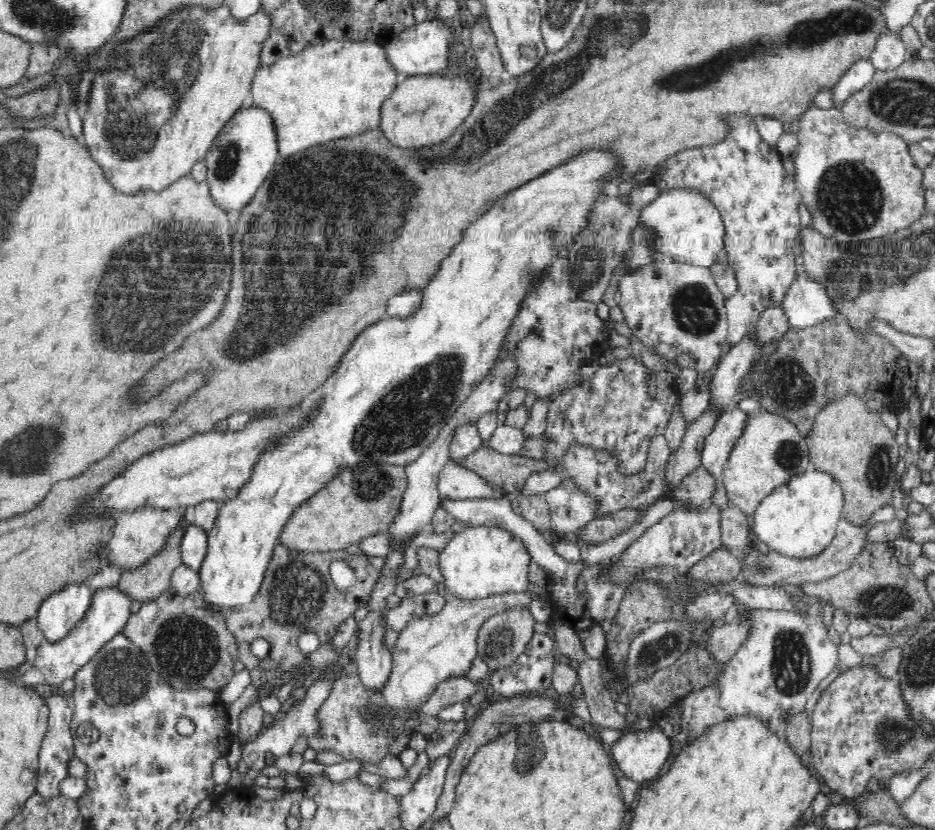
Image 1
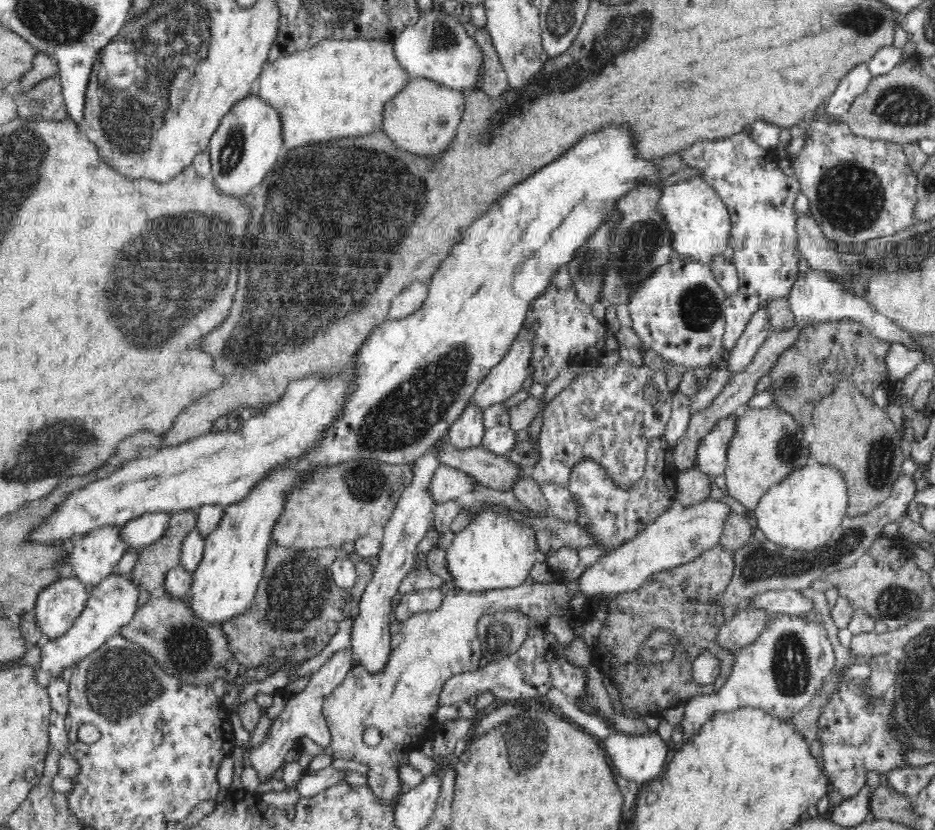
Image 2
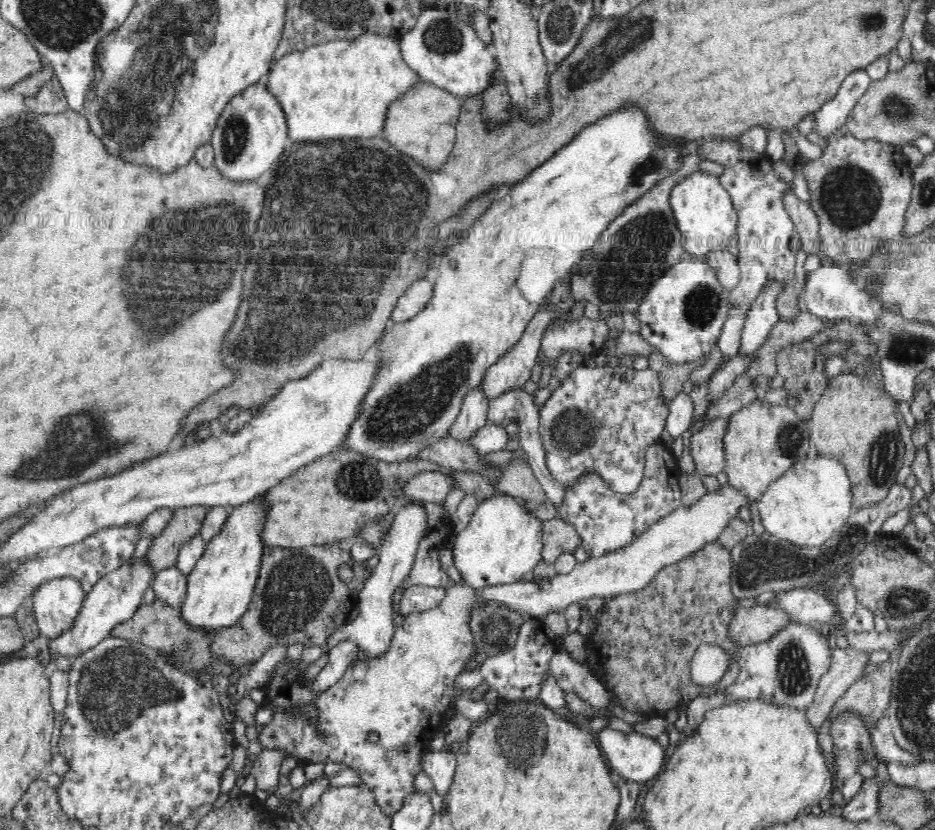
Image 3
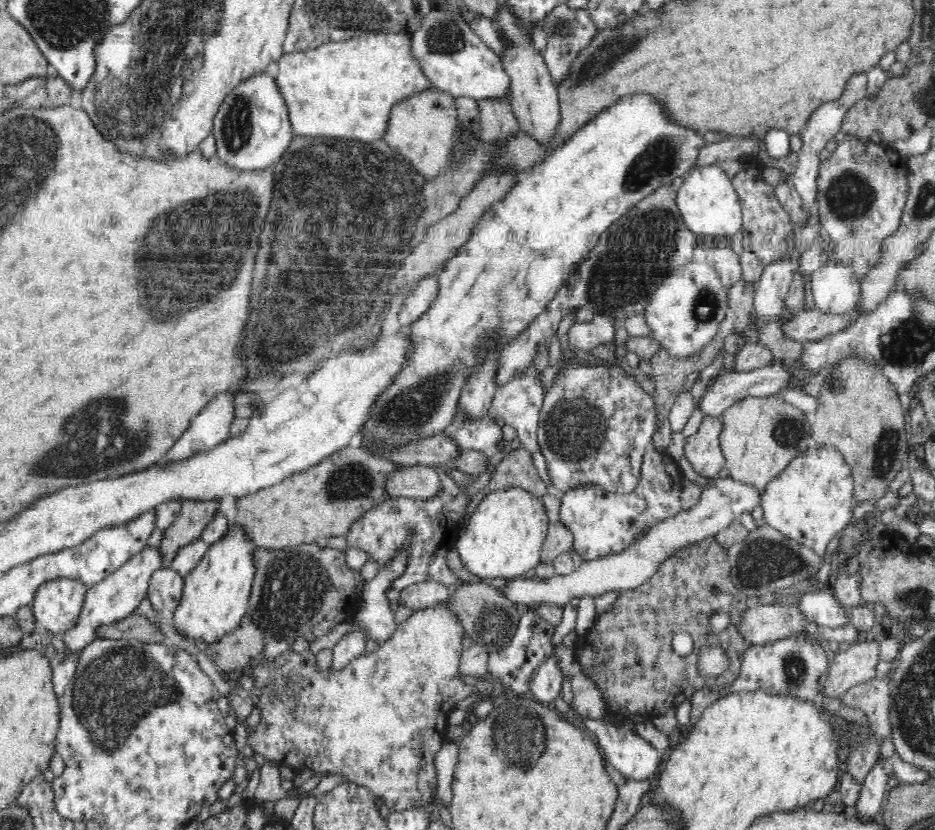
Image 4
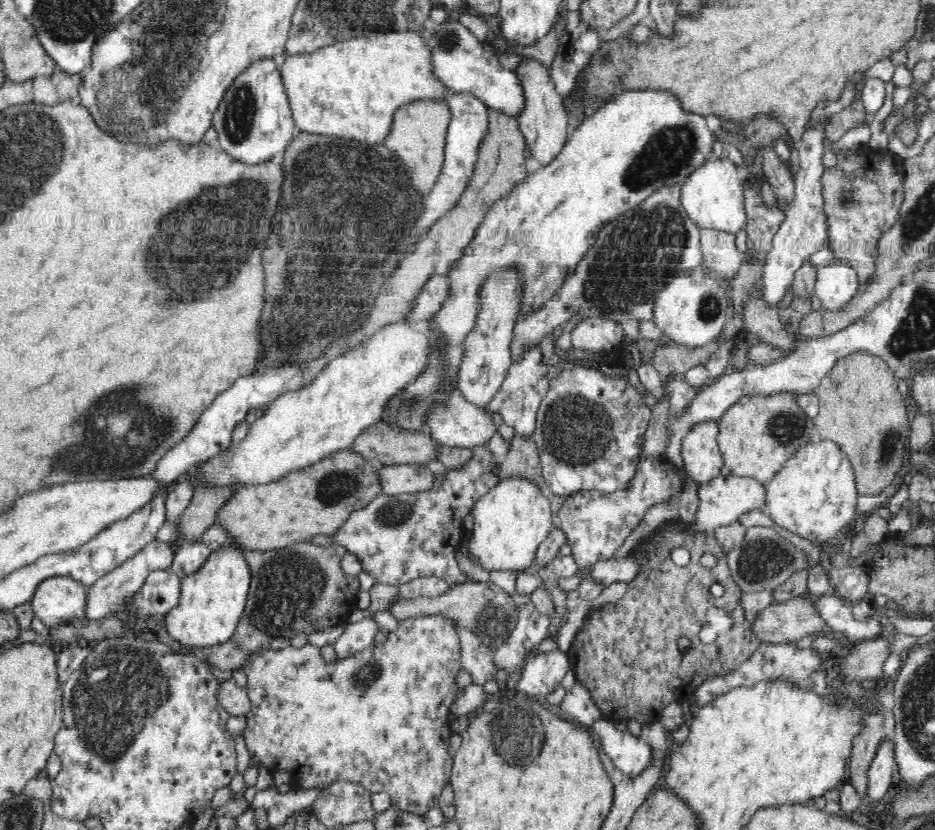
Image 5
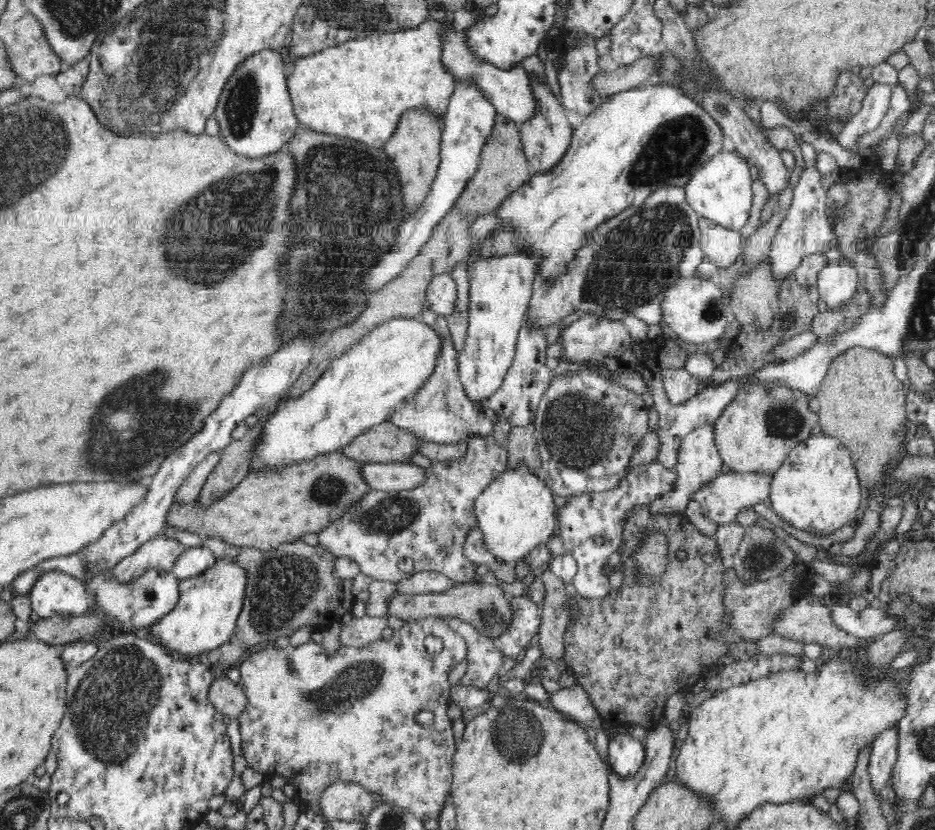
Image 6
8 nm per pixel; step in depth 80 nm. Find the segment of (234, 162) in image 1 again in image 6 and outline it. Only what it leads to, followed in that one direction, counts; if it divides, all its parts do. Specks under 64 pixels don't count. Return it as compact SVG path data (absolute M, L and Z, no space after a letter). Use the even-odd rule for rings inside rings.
M262 49L242 62L228 77L213 112L224 141L246 157L264 156L280 151L300 127L288 90L286 60L276 49Z

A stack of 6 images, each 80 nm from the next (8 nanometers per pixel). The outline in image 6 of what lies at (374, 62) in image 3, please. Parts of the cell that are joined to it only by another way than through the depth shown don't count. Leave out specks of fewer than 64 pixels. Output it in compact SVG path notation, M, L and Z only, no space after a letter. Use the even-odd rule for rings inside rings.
M428 18L422 24L403 31L370 35L343 42L310 56L300 56L288 76L288 90L300 126L319 133L360 141L368 147L380 149L393 137L402 114L409 113L410 110L425 110L442 125L450 98L458 83L450 67L442 61L445 35L450 28L455 28L450 18L445 22Z

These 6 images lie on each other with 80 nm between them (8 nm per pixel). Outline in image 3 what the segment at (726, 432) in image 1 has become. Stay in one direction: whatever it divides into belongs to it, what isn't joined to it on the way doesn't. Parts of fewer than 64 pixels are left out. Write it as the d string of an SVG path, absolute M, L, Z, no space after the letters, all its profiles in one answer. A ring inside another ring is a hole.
M706 419L690 439L690 456L694 459L695 473L716 477L725 470L725 454L722 437L726 432L727 419Z

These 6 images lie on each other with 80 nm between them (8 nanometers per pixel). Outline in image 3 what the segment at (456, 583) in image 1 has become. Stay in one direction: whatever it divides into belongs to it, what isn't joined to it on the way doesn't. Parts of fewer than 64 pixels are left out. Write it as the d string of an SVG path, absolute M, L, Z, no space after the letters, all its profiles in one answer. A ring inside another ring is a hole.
M494 494L488 500L478 504L468 525L455 534L452 542L454 566L463 578L463 584L478 590L484 587L513 583L520 581L522 576L536 568L541 560L542 542L544 542L544 529L542 520L532 512L534 503L528 502L518 495Z

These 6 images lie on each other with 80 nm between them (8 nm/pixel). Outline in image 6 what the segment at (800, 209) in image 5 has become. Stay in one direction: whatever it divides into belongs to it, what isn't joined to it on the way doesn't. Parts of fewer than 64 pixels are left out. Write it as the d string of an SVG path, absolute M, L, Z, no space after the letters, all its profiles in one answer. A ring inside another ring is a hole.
M802 144L801 154L804 158L805 168L794 188L790 208L771 243L769 254L774 264L773 272L779 280L786 280L786 276L800 266L804 256L816 251L828 252L828 250L839 249L837 235L831 229L830 220L825 212L829 195L820 182L821 174L816 167L816 153L817 151L811 144Z

